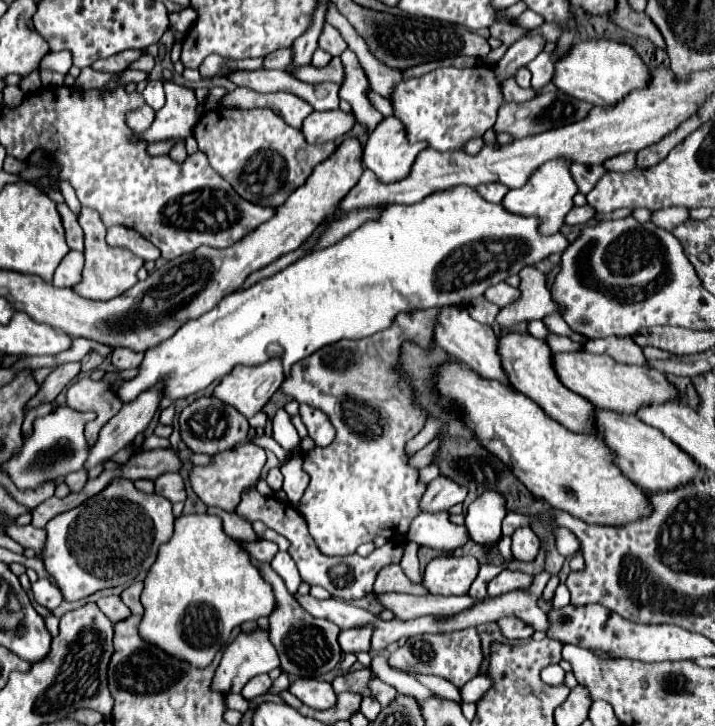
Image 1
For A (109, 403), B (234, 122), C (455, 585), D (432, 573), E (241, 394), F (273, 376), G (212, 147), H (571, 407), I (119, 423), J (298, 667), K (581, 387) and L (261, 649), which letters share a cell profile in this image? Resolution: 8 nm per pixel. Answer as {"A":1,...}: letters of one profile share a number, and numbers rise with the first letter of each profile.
{"A":1,"B":2,"C":3,"D":3,"E":4,"F":4,"G":2,"H":5,"I":6,"J":7,"K":8,"L":9}

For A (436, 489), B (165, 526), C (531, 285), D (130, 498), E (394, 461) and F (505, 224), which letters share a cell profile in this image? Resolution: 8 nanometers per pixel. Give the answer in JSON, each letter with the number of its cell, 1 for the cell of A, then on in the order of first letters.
{"A":1,"B":2,"C":3,"D":2,"E":4,"F":5}

